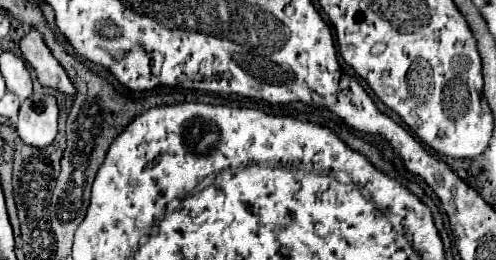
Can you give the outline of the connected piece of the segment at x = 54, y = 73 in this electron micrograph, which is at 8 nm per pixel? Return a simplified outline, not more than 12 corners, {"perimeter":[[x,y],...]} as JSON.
{"perimeter":[[31,28],[21,52],[43,86],[75,96],[65,68]]}

